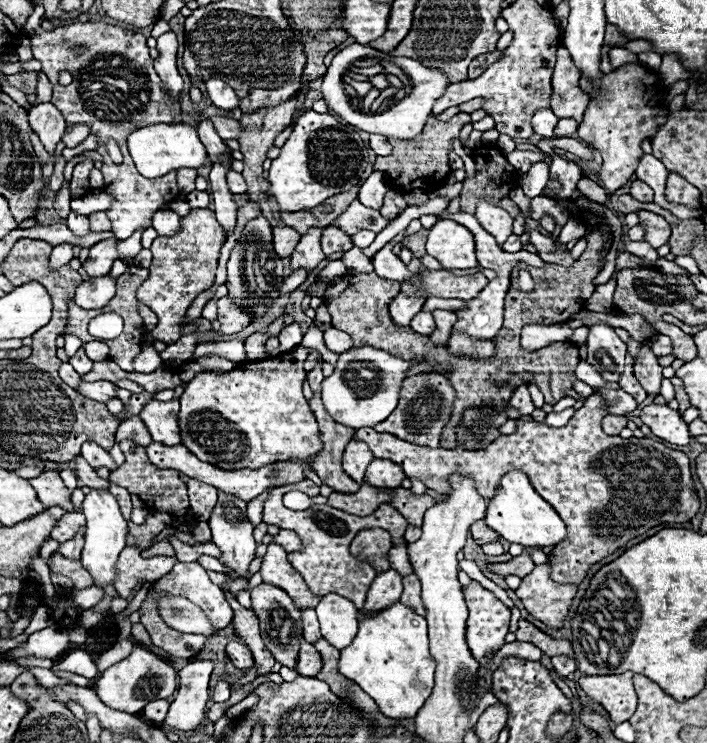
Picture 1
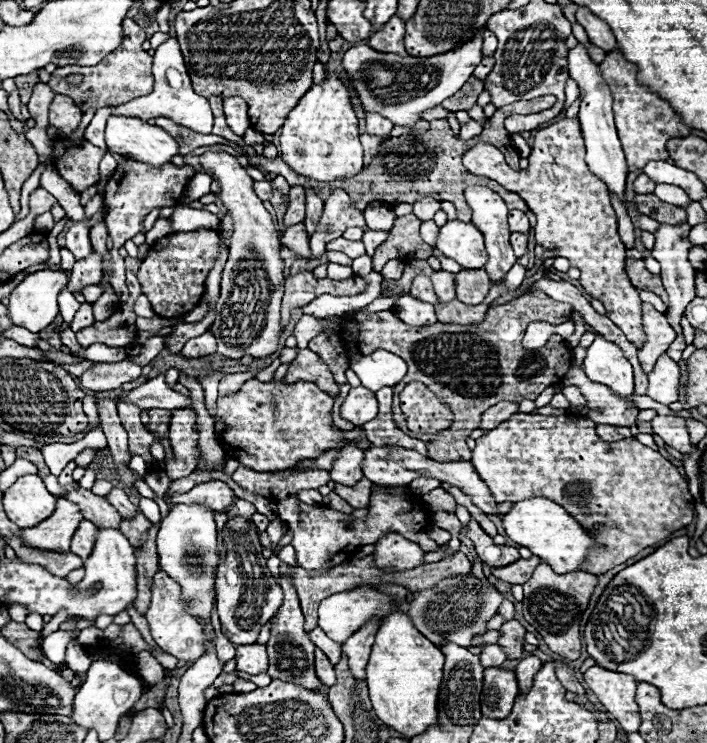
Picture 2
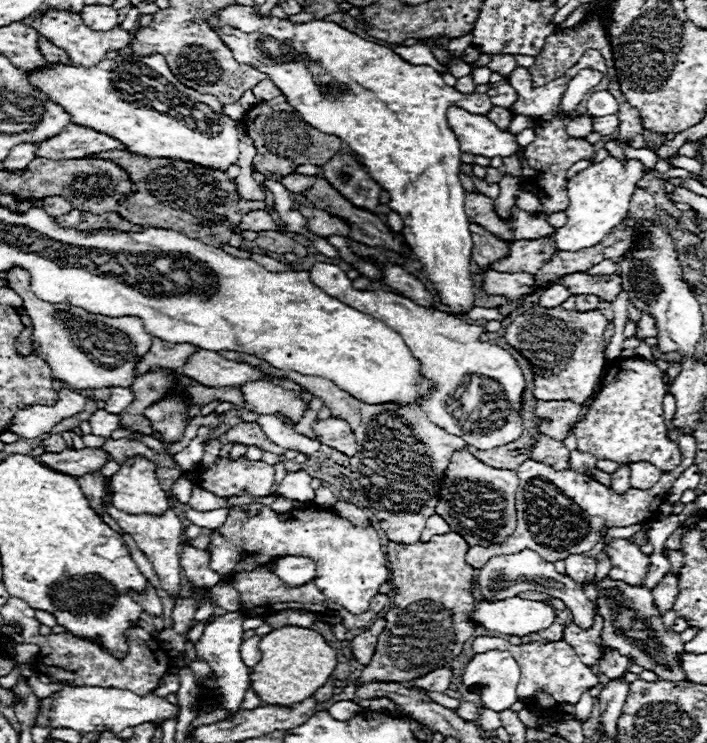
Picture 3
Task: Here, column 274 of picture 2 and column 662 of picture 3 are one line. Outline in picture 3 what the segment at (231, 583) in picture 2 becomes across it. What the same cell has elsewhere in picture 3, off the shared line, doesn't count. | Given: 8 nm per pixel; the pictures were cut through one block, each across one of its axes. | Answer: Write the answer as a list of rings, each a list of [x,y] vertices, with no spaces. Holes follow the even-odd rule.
[[[668,572],[664,576],[664,580],[656,588],[652,588],[652,592],[654,592],[654,600],[656,600],[658,610],[664,614],[666,610],[670,610],[674,606],[674,600],[678,594],[678,574]]]

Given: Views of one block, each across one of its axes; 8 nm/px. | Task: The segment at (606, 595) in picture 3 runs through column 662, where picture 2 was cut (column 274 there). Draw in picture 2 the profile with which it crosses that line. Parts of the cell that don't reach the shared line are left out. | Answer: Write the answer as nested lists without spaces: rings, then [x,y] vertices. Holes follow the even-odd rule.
[[[280,576],[280,586],[284,590],[284,602],[278,610],[278,618],[272,626],[272,636],[266,642],[266,650],[268,650],[268,676],[274,680],[292,680],[292,684],[300,684],[304,688],[312,688],[316,692],[324,692],[324,696],[328,694],[326,686],[320,684],[316,672],[314,672],[314,664],[312,664],[312,652],[314,652],[314,644],[308,640],[306,632],[304,632],[304,614],[300,612],[300,602],[296,596],[296,588],[292,584],[292,580],[288,576]]]

